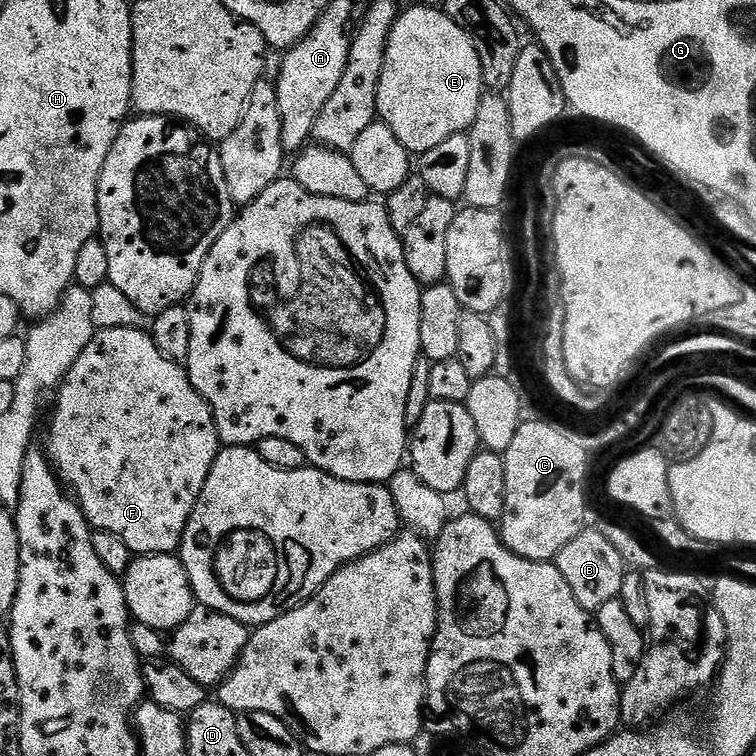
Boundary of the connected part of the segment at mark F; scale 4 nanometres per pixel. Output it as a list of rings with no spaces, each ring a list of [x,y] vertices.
[[[143,328],[102,329],[92,337],[90,346],[86,346],[86,350],[78,358],[78,362],[74,362],[72,369],[64,375],[55,396],[56,409],[52,412],[52,425],[48,428],[46,455],[52,461],[56,475],[67,485],[76,503],[84,511],[89,525],[101,532],[118,534],[118,538],[122,538],[122,542],[126,542],[126,546],[130,546],[130,550],[136,556],[175,553],[179,549],[186,526],[190,522],[190,514],[202,494],[202,486],[206,486],[206,478],[222,447],[220,435],[216,433],[212,408],[190,382],[185,365],[166,358],[162,354],[162,350],[158,350],[158,346],[154,346],[151,335]]]

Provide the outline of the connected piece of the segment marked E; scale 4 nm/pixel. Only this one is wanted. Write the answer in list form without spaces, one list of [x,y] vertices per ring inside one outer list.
[[[409,6],[396,17],[390,30],[390,38],[386,46],[386,58],[382,62],[382,74],[376,91],[376,115],[394,134],[398,142],[406,146],[410,154],[419,154],[426,150],[434,150],[446,138],[454,138],[467,133],[471,129],[474,118],[478,114],[480,99],[486,95],[484,75],[478,58],[478,50],[474,50],[474,42],[440,8],[418,8]]]

